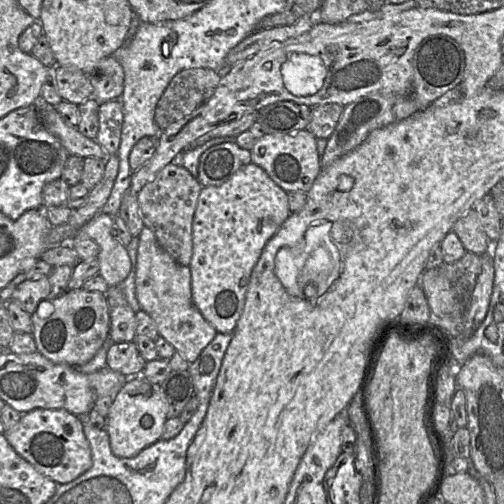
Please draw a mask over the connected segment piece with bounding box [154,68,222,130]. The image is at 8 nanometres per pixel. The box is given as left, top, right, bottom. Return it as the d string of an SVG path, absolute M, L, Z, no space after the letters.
M208 68L185 69L176 74L156 105L155 123L165 130L193 113L212 97L221 78Z

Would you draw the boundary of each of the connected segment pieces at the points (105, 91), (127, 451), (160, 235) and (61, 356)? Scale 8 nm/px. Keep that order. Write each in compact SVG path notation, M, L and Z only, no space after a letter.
M109 56L102 59L86 74L93 88L92 98L99 105L111 100L120 100L124 90L124 70L120 63Z
M142 375L127 377L106 417L106 431L113 454L119 458L131 458L159 441L168 419L167 411L167 400L160 384L153 384Z
M175 161L166 165L137 195L144 226L154 233L160 246L184 266L189 266L192 258L192 225L201 189L198 180Z
M83 288L67 290L58 297L49 298L39 303L31 315L33 324L32 336L37 351L55 364L80 366L90 361L99 348L109 338L110 315L105 294L99 291L86 291Z

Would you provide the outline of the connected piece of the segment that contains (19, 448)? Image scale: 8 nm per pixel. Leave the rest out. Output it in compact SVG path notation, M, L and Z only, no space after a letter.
M38 408L24 413L16 426L3 434L17 454L58 485L74 481L92 467L91 449L82 420L65 409Z

